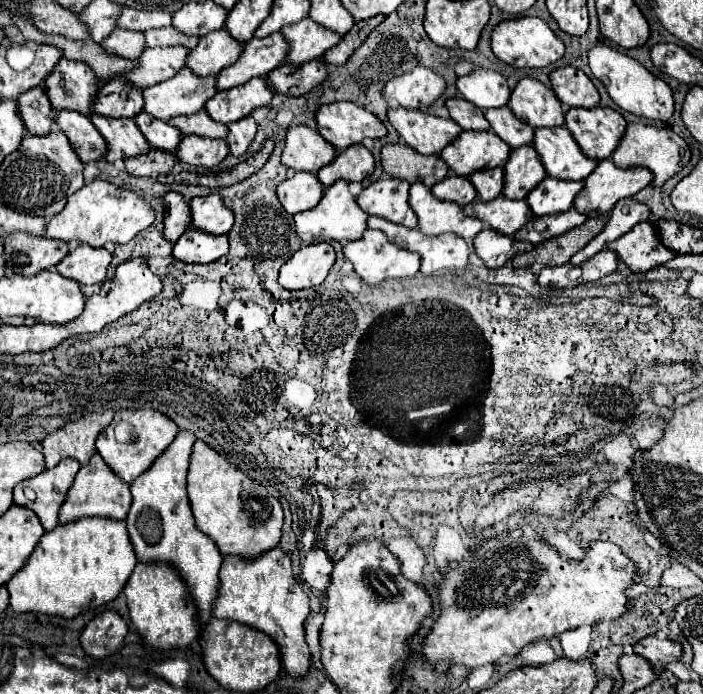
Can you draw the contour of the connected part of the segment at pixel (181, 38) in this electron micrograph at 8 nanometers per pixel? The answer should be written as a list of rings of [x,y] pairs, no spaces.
[[[174,26],[170,28],[158,28],[158,30],[146,30],[146,44],[148,48],[152,46],[186,46],[186,48],[196,48],[198,36],[188,36],[178,32]]]

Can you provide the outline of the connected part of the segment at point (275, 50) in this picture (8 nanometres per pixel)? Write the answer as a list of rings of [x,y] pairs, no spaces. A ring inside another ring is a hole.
[[[282,32],[270,34],[266,38],[252,38],[246,42],[240,58],[218,74],[218,90],[246,84],[256,76],[266,76],[266,72],[272,72],[286,62],[288,50],[290,46]]]

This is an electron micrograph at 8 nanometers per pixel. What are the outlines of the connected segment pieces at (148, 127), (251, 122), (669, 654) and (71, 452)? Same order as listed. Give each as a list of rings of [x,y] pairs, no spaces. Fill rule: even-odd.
[[[140,112],[136,118],[136,124],[138,128],[142,130],[142,134],[146,136],[146,140],[154,146],[154,148],[162,148],[162,150],[168,150],[168,152],[174,152],[182,140],[182,132],[164,122],[164,120],[158,120],[154,116],[150,116],[148,112]]]
[[[246,116],[234,124],[228,124],[230,134],[226,138],[228,146],[230,146],[230,154],[232,156],[244,156],[250,142],[256,136],[256,120],[252,116]]]
[[[646,636],[634,644],[634,652],[646,658],[656,674],[660,674],[666,664],[682,658],[682,646],[674,640],[660,640],[658,636]]]
[[[112,410],[100,414],[86,414],[46,434],[46,438],[42,440],[46,468],[54,468],[62,458],[76,458],[84,466],[96,452],[96,436],[106,428],[106,424],[110,424],[112,416]]]

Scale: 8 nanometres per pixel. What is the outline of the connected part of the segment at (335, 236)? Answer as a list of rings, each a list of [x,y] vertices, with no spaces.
[[[338,180],[336,184],[332,184],[324,192],[324,198],[320,200],[320,204],[316,208],[294,216],[298,236],[310,236],[310,238],[322,238],[322,240],[338,240],[338,242],[340,240],[360,240],[364,230],[368,228],[366,220],[368,220],[368,214],[362,212],[356,198],[350,194],[346,180]]]

